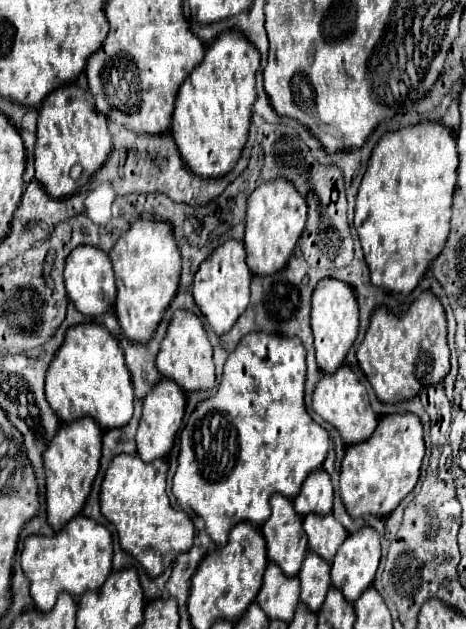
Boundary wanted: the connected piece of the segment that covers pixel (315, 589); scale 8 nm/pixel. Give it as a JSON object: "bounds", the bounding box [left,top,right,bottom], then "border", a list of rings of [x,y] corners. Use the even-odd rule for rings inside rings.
{"bounds":[298,551,332,613],"border":[[[308,551],[298,577],[302,583],[300,601],[306,603],[316,613],[322,607],[324,597],[332,585],[330,583],[330,565],[320,555],[314,555],[312,551]]]}

